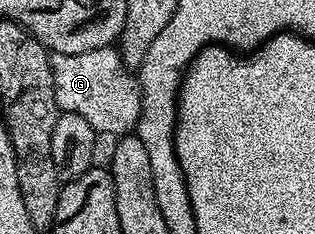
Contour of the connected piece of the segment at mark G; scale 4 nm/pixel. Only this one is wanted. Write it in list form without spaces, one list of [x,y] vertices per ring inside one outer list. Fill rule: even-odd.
[[[106,45],[97,51],[81,51],[77,55],[51,53],[51,70],[53,71],[55,102],[60,111],[81,115],[85,123],[89,123],[89,127],[93,127],[99,135],[103,133],[127,135],[138,126],[143,92],[139,90],[138,76],[123,61],[118,48]]]

